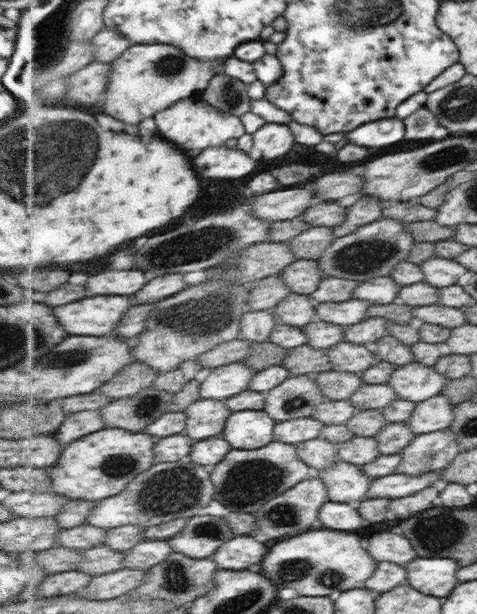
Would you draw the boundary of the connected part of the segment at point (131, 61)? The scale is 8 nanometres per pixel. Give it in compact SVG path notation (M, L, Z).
M133 44L112 62L106 100L102 107L106 113L130 125L138 125L146 117L168 109L186 97L197 97L216 75L224 60L202 61L190 57L184 50L168 44Z

